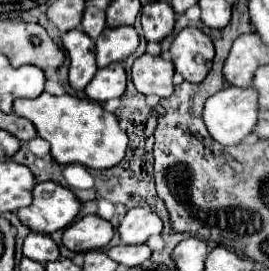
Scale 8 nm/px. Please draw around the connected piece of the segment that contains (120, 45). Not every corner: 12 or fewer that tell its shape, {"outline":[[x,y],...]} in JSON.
{"outline":[[133,26],[105,28],[97,66],[123,62],[139,46]]}

